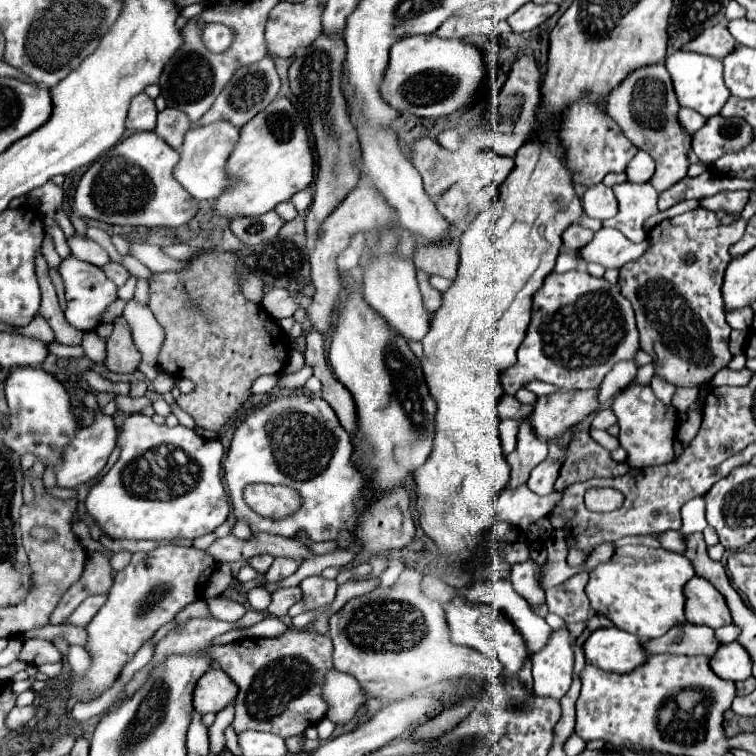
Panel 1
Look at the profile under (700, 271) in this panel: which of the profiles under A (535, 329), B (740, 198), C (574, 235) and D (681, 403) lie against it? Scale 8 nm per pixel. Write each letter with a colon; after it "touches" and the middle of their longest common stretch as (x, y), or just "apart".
A: touches (633, 312)
B: touches (707, 208)
C: apart
D: touches (690, 386)

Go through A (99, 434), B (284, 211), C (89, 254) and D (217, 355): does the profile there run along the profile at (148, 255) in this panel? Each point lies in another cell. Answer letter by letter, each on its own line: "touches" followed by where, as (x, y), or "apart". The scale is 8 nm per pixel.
A: apart
B: apart
C: apart
D: touches (172, 271)

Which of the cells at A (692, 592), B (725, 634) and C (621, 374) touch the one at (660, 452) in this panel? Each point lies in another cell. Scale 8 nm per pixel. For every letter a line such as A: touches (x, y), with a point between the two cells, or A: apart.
A: apart
B: apart
C: touches (620, 390)

